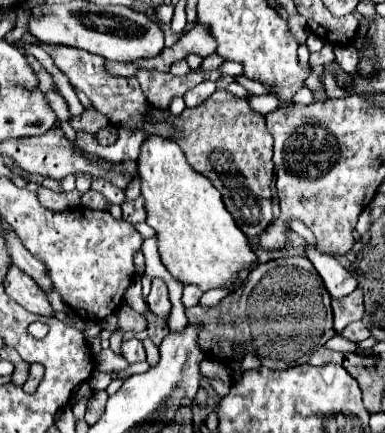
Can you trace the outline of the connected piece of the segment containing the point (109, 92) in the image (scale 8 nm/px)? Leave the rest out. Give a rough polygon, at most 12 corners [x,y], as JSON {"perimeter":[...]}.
{"perimeter":[[48,49],[112,125],[174,139],[238,229],[274,219],[272,135],[226,91],[174,117],[104,57]]}

